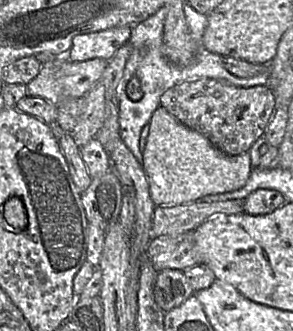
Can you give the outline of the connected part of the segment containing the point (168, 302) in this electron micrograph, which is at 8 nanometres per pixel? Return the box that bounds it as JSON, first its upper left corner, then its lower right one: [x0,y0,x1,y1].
[154,269,194,313]

